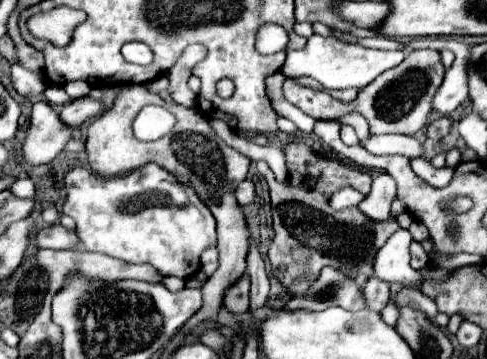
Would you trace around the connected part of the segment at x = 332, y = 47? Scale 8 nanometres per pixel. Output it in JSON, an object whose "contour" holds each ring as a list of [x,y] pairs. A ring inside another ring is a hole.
{"contour":[[[311,36],[307,40],[305,50],[289,50],[287,60],[281,68],[281,72],[287,78],[299,78],[299,76],[309,76],[321,82],[325,90],[333,88],[365,88],[371,84],[381,70],[389,70],[397,66],[397,60],[403,60],[405,54],[401,50],[373,50],[373,48],[363,48],[363,46],[353,46],[339,42],[335,38],[323,38],[323,36]]]}

